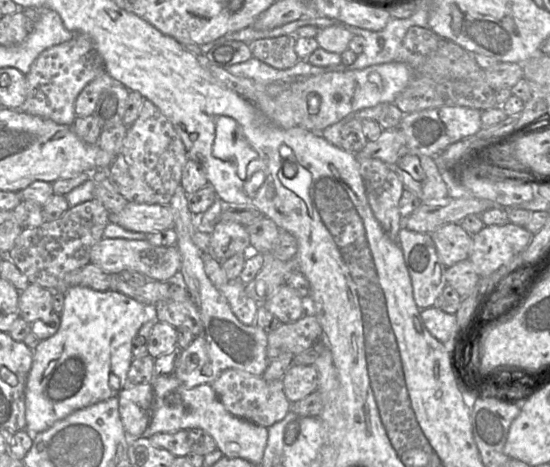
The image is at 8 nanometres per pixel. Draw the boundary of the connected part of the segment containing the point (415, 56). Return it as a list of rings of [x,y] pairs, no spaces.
[[[412,26],[406,32],[398,61],[411,68],[408,85],[394,100],[404,114],[441,106],[488,110],[496,106],[495,90],[511,89],[523,78],[523,67],[520,63],[498,62],[491,68],[483,69],[477,64],[474,53],[440,37],[430,28],[420,26]]]

